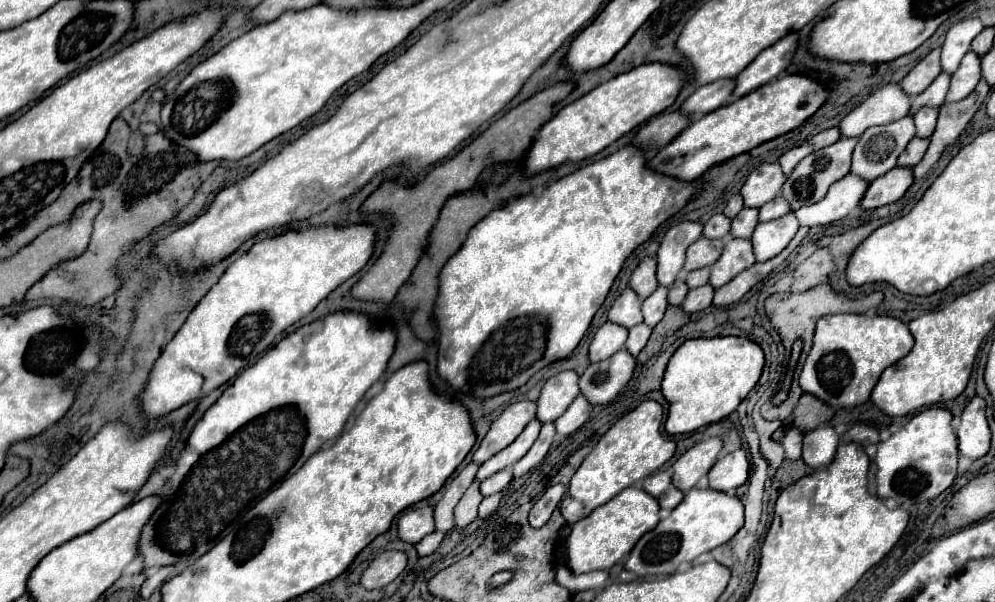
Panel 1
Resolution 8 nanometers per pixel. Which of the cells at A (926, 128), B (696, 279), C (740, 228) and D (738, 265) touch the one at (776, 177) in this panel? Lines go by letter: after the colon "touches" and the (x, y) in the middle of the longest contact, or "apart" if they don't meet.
A: apart
B: apart
C: touches (751, 207)
D: apart

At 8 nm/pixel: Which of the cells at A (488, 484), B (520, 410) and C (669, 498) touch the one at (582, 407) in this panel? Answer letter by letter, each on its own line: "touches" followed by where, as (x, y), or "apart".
A: apart
B: apart
C: apart

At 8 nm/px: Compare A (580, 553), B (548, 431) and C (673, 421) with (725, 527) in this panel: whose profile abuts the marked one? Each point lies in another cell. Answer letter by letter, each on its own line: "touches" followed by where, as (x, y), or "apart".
A: touches (640, 538)
B: apart
C: apart

